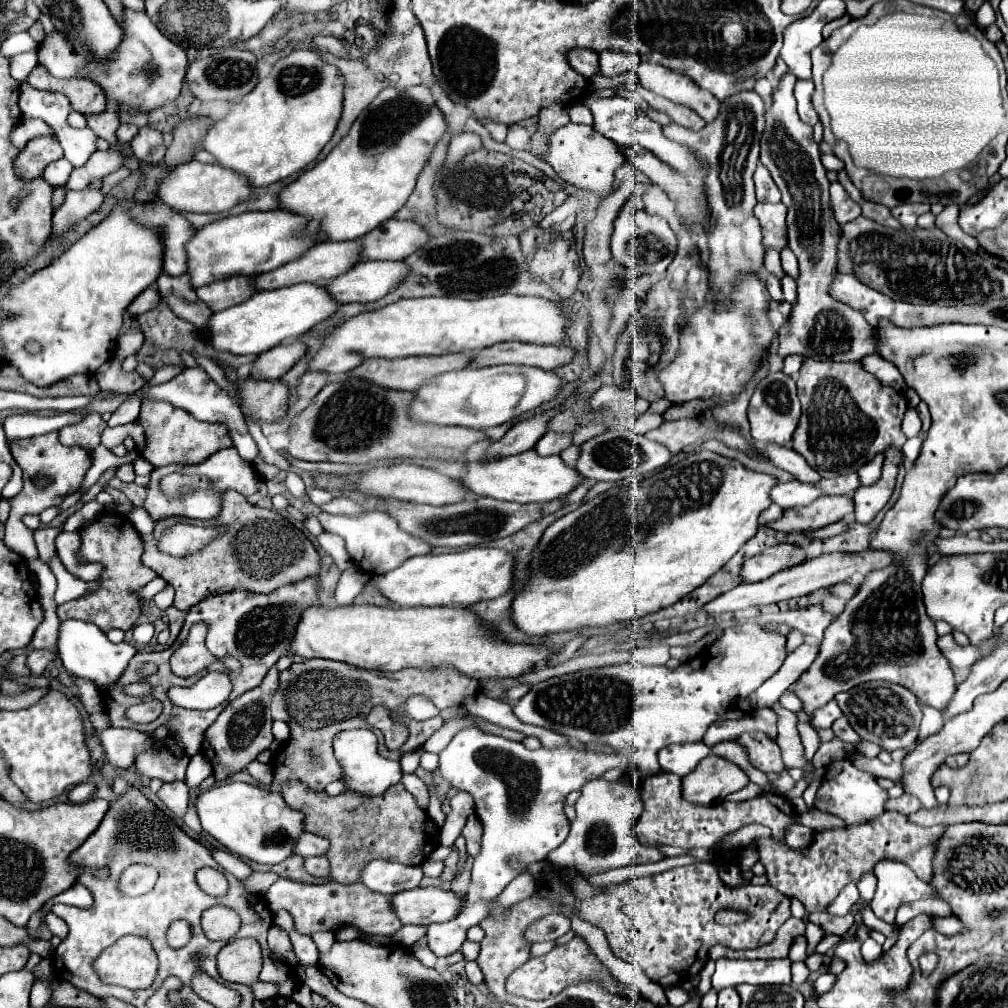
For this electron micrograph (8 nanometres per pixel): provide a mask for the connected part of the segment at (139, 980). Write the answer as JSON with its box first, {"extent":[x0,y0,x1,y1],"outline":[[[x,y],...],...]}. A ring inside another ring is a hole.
{"extent":[94,936,156,988],"outline":[[[124,936],[116,941],[112,946],[106,948],[95,960],[94,970],[100,978],[116,978],[118,986],[126,988],[148,988],[156,976],[156,954],[152,952],[152,946],[144,938],[136,936]]]}

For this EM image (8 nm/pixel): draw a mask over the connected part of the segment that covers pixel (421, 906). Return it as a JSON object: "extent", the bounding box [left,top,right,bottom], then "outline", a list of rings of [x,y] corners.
{"extent":[390,888,462,924],"outline":[[[414,888],[390,898],[402,924],[432,924],[452,920],[462,910],[462,900],[454,892],[440,888]]]}

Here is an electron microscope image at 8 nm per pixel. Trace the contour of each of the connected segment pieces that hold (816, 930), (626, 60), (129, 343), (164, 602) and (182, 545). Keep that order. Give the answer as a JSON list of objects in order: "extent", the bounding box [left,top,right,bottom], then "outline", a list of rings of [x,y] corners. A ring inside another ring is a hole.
[{"extent":[802,914,826,956],"outline":[[[806,914],[802,920],[804,920],[804,924],[806,924],[806,938],[808,938],[808,956],[810,956],[810,954],[814,954],[814,950],[816,950],[818,942],[822,940],[822,936],[824,936],[826,932],[824,932],[824,928],[822,928],[822,926],[818,926],[818,924],[812,924],[812,922],[808,920],[808,914]]]},{"extent":[600,52,640,76],"outline":[[[602,52],[600,54],[600,72],[604,76],[618,76],[628,70],[634,70],[640,62],[638,54],[630,52]]]},{"extent":[116,330,144,362],"outline":[[[130,330],[130,332],[122,334],[122,336],[118,338],[116,358],[122,362],[124,358],[128,358],[128,356],[136,354],[136,352],[140,350],[142,342],[144,342],[144,336],[142,336],[142,332],[140,332],[140,330]]]},{"extent":[154,584,174,610],"outline":[[[168,584],[164,590],[160,590],[154,598],[154,604],[160,608],[160,610],[166,610],[168,606],[172,606],[172,600],[174,600],[174,588]]]},{"extent":[160,524,220,556],"outline":[[[176,524],[172,526],[160,540],[160,550],[176,556],[188,556],[195,554],[208,540],[216,538],[220,530],[214,528],[200,528],[200,526],[188,526],[188,524]]]}]

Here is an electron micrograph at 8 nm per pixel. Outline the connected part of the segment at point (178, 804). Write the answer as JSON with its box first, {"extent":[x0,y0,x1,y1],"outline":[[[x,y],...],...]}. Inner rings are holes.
{"extent":[158,782,190,818],"outline":[[[170,782],[164,784],[158,790],[158,798],[178,816],[184,818],[186,810],[188,810],[188,798],[190,798],[190,790],[184,782]]]}

